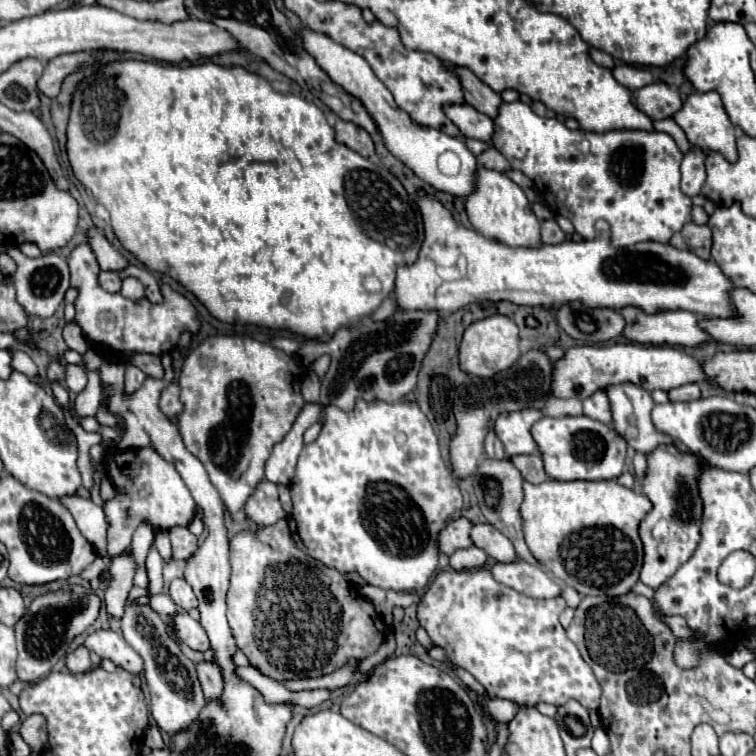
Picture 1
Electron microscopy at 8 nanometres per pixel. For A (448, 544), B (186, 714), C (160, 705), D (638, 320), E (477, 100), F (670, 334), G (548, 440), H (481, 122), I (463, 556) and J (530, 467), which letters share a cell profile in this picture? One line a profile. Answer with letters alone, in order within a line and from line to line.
A
B C
D F
E
G
H
I
J

